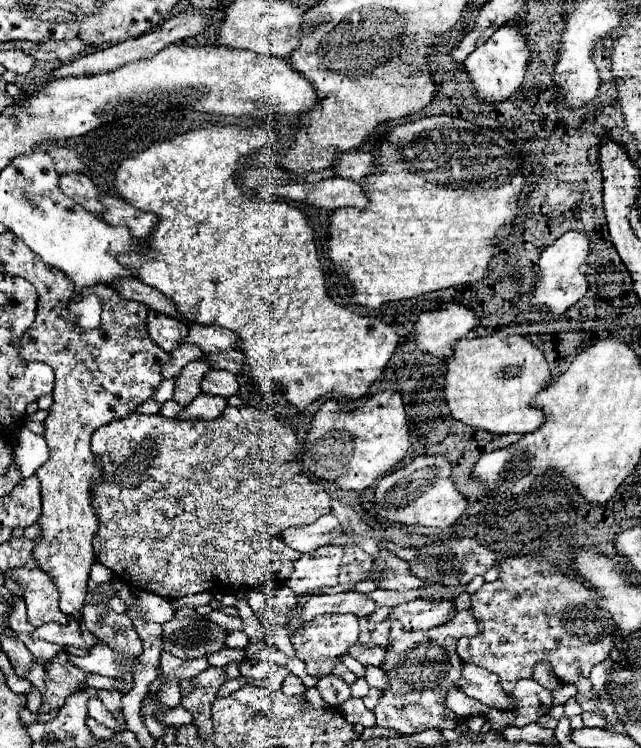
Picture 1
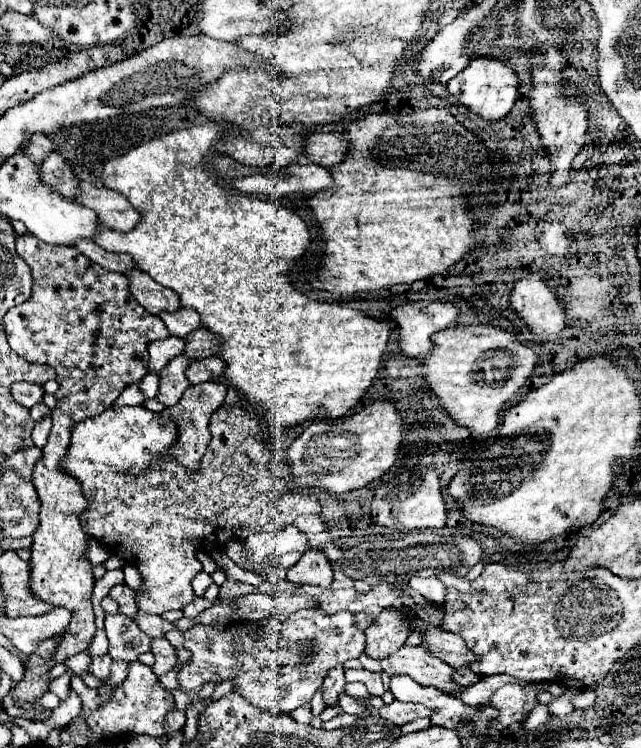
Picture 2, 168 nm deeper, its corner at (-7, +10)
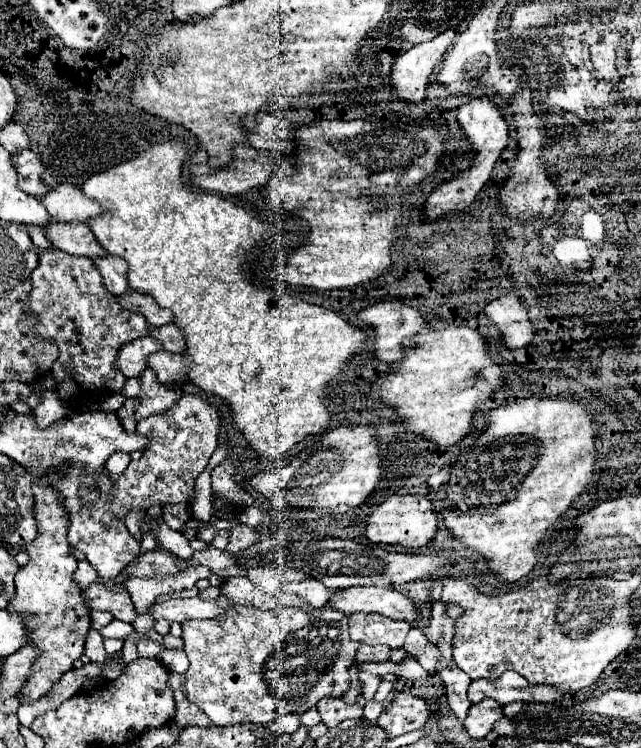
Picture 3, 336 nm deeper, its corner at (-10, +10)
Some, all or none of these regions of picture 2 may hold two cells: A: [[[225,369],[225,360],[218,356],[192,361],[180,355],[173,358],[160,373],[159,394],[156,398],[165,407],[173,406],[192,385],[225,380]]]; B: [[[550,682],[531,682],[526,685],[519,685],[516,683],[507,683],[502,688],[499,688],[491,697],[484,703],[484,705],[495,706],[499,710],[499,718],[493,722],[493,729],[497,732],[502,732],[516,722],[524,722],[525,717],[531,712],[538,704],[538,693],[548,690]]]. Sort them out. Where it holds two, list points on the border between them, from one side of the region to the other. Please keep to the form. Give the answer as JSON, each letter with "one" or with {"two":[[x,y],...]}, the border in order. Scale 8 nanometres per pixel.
{"A":{"two":[[191,360],[186,368],[185,375],[192,384]]},"B":"one"}

